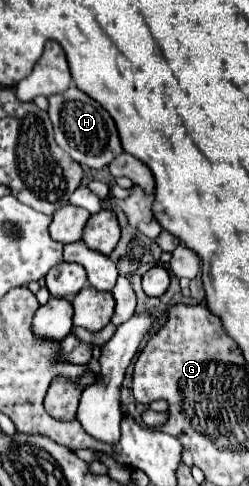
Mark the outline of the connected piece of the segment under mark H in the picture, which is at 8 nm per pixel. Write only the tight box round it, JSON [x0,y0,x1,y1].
[47,86,123,170]

